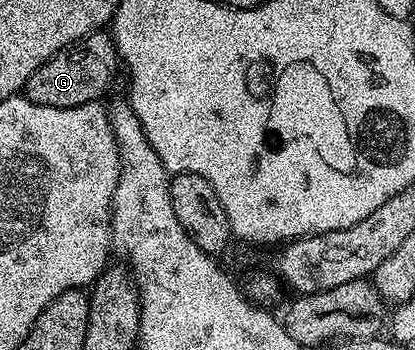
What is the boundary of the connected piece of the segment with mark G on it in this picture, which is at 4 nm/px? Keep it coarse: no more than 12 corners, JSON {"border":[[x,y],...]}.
{"border":[[106,31],[60,49],[28,79],[44,107],[80,107],[109,91],[118,47]]}

